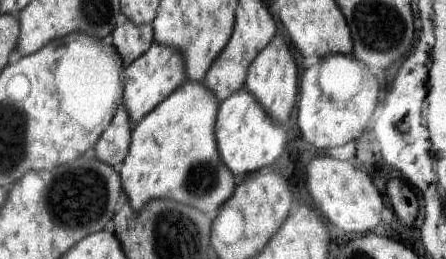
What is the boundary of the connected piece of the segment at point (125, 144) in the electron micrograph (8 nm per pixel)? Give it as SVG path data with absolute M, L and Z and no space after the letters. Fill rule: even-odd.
M122 103L118 106L111 124L95 142L95 158L112 167L120 165L129 152L132 130L133 125Z

